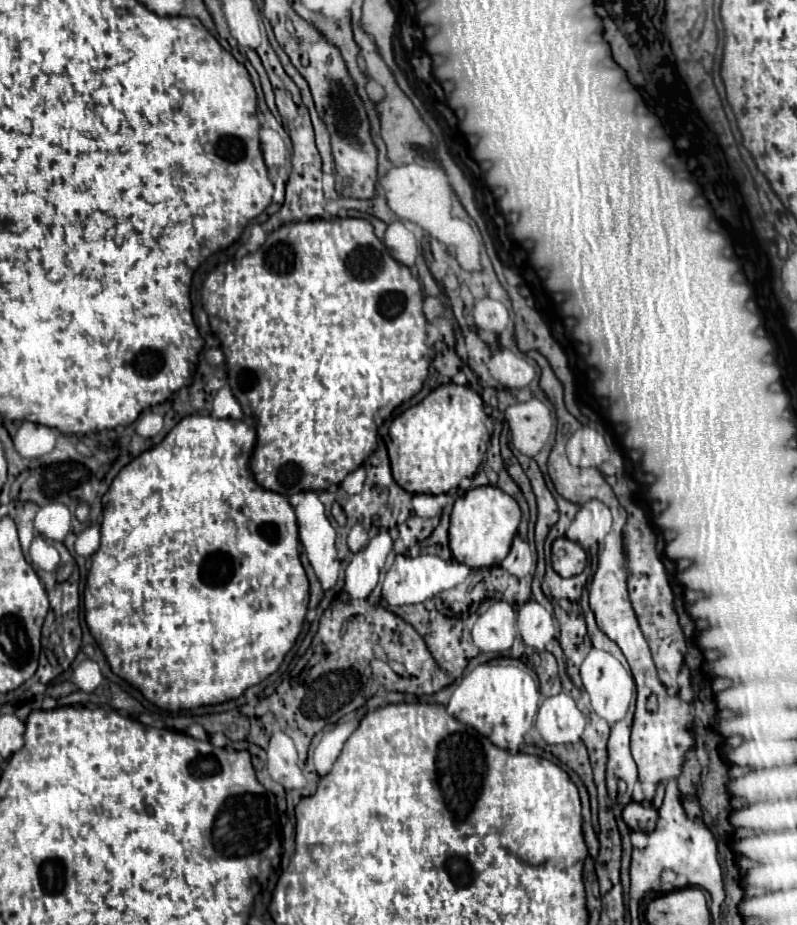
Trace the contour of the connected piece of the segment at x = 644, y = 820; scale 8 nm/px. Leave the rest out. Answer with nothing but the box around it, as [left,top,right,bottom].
[622,801,658,833]

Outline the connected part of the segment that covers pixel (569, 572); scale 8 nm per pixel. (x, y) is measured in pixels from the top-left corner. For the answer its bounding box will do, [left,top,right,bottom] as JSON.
[552,537,586,577]

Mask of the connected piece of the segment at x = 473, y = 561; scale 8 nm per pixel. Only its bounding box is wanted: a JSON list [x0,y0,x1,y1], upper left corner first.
[448,485,520,569]

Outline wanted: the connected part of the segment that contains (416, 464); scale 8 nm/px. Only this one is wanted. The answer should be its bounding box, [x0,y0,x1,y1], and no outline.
[387,383,490,495]

